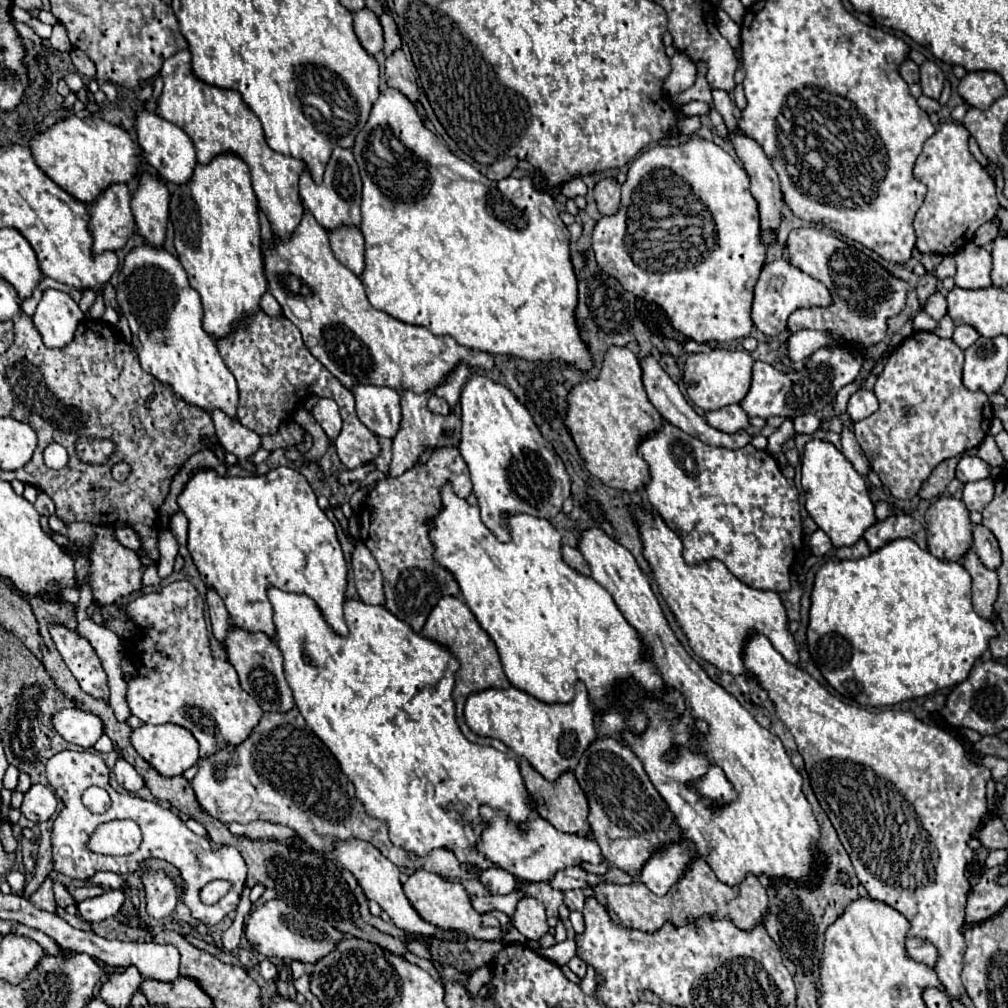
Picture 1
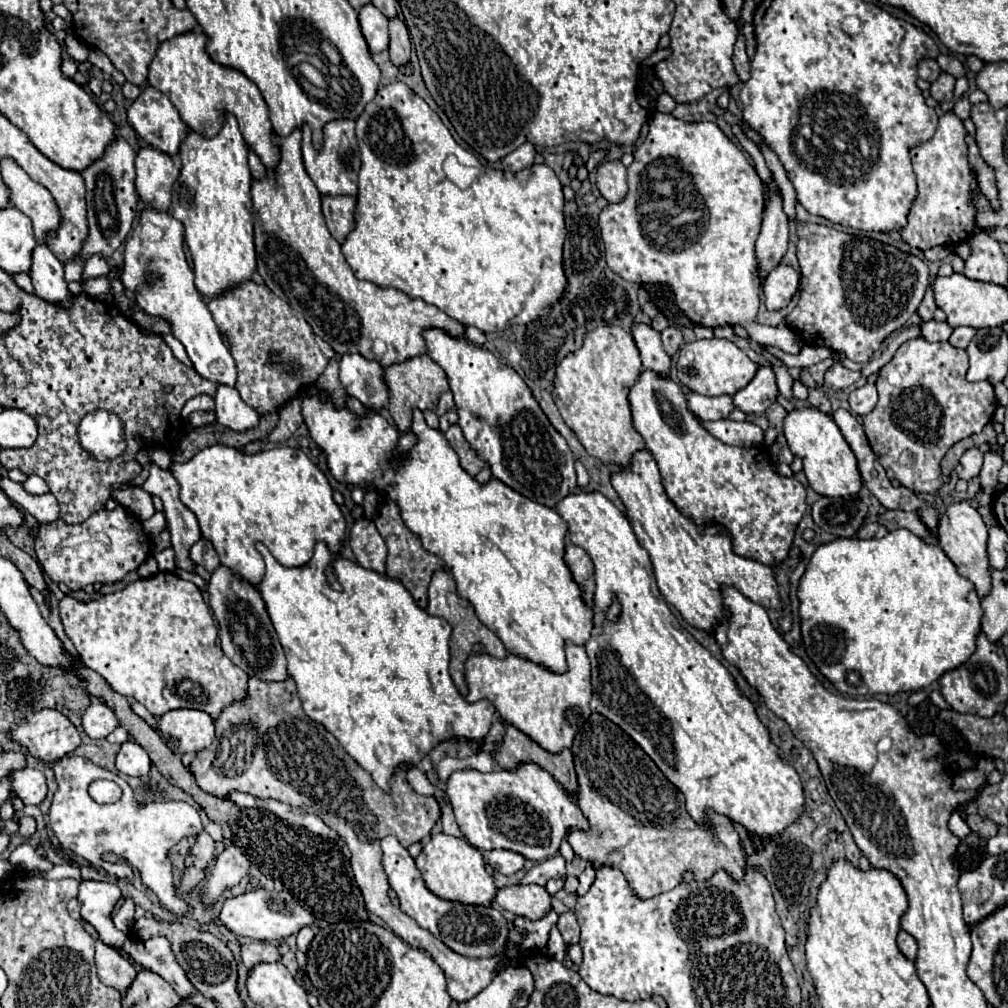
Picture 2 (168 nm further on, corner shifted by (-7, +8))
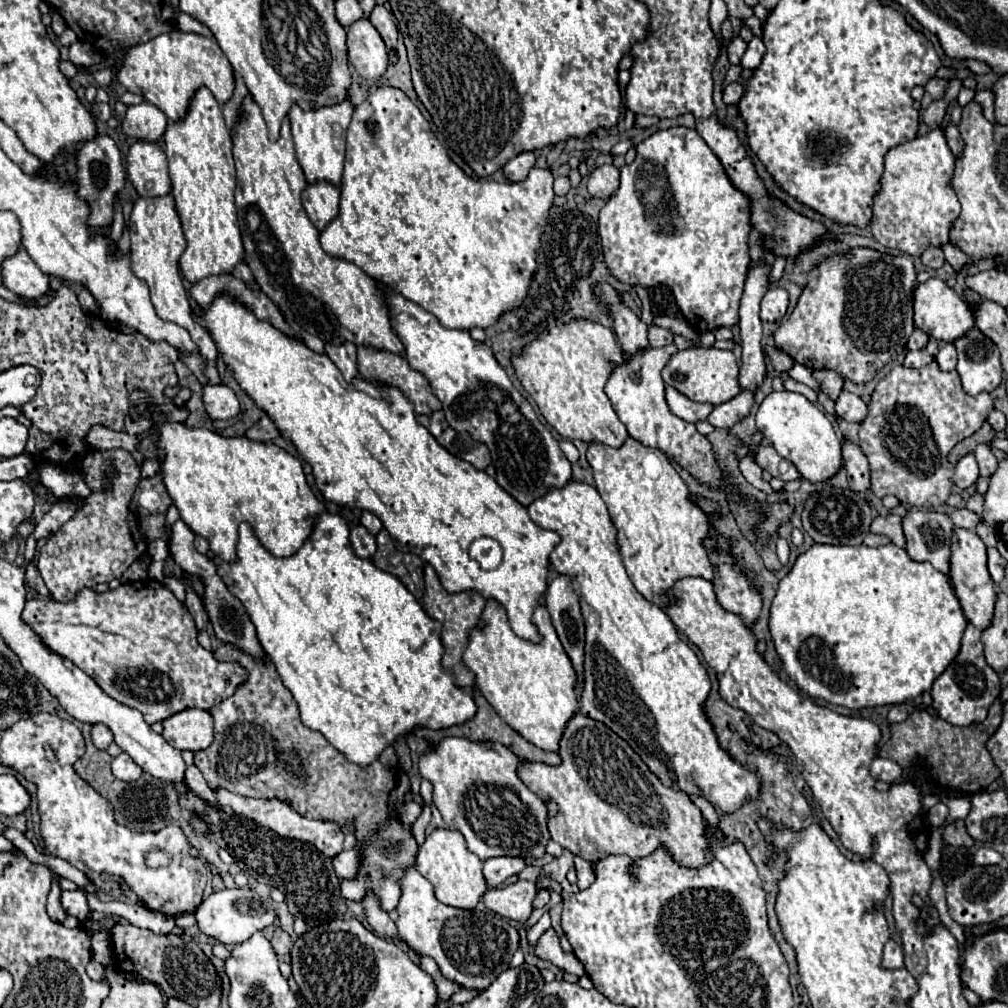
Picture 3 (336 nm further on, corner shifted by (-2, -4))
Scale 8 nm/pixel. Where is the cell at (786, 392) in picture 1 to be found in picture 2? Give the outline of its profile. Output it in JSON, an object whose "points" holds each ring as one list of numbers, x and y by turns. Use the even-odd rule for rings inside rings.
{"points":[[758,368,756,376,752,378,752,382,738,390,732,396,732,402,738,410,750,414,750,412,764,412,774,400,776,400,776,378,772,368]]}

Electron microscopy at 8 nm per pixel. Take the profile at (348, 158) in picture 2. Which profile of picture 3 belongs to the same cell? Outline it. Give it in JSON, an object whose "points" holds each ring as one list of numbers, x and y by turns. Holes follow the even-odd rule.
{"points":[[341,102,337,106,311,112,303,112,299,106,291,108,289,120,295,140,297,160,305,172,307,182,319,182,319,178,323,178,323,182,331,182,337,188,341,186,343,162,345,162,345,132,351,122,351,114,353,114,351,102]]}

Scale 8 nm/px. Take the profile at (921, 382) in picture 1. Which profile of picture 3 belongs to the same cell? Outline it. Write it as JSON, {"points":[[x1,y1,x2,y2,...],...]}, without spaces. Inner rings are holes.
{"points":[[935,360,919,370,907,368,901,362,893,364,893,368,877,382,869,402,869,416,861,422,859,428,859,446,865,452,871,466,871,490,879,498,893,494,903,506,943,506,953,488,953,468,947,462,947,454,957,442,969,438,971,434,975,434,975,430,979,430,979,426,983,426,991,406,993,402,987,392,981,392,977,396,965,394,961,388,959,374,955,370,939,370,939,364]]}

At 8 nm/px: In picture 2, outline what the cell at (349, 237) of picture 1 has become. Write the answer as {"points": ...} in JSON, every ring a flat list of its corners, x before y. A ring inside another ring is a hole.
{"points":[[322,196,322,214,326,218,326,226,338,242,344,242,354,226,354,206,354,196]]}

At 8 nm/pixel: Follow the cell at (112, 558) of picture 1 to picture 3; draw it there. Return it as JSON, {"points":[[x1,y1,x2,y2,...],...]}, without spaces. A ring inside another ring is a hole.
{"points":[[125,450,93,452,83,458,81,468,83,480,93,490,87,498,89,502,69,522,53,532,37,552,37,570,57,602,71,602,71,598,75,598,83,588,95,588,97,584,109,584,111,580,121,578,121,574,147,552,147,542,139,530,137,516,129,508,141,480,131,454],[105,470,117,472,117,476,111,478,115,486,111,494,103,492,103,486,109,482]]}

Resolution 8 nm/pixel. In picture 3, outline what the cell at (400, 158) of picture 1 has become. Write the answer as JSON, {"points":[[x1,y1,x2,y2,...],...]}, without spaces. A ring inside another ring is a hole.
{"points":[[381,86,375,94,371,94,361,106,355,108,351,124,347,128,347,156,345,156,345,172,343,172,343,184,341,184,341,204,339,204,339,216,321,232,321,246,323,250,333,258,343,258,347,262,353,262,359,266,367,276,371,276,377,282,383,282,393,292,401,294,403,298,419,304,427,312,435,314,437,320,447,328,457,330,471,330,471,328,489,328,507,310,515,310,515,306,521,306,523,298,527,296,527,290,531,288,531,278,535,276,535,270,539,270,539,258,535,254,539,252,539,242,543,238,543,230,547,226,549,210,553,206,553,176,551,170,539,170,533,168,529,176,523,182,489,182,480,178,467,176,447,154,443,144,435,138,431,132,429,122,423,118,421,110,397,88]]}

